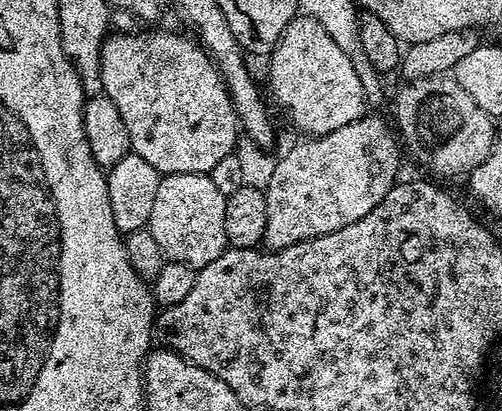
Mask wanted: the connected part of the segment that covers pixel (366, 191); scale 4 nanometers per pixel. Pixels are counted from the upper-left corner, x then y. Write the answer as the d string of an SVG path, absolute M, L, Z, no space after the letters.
M364 114L349 126L330 132L328 136L304 139L307 140L304 144L293 145L283 157L276 159L273 178L266 188L269 222L265 224L263 244L270 251L276 252L318 236L333 234L365 218L365 214L369 214L369 210L373 210L373 206L377 206L383 201L385 194L389 194L389 190L397 182L398 176L395 175L399 172L401 144L392 125L387 125L377 115L379 114Z

